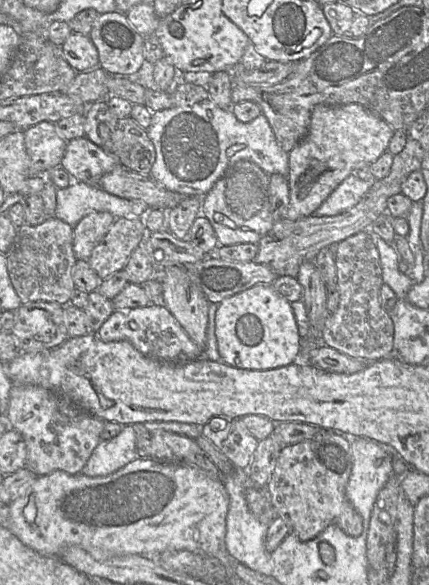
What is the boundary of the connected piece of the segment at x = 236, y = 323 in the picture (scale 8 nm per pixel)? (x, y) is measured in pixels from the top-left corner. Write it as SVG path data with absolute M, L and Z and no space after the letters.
M257 284L225 298L215 316L217 349L222 361L241 369L267 370L294 363L301 349L301 337L291 303L279 295L271 284Z

